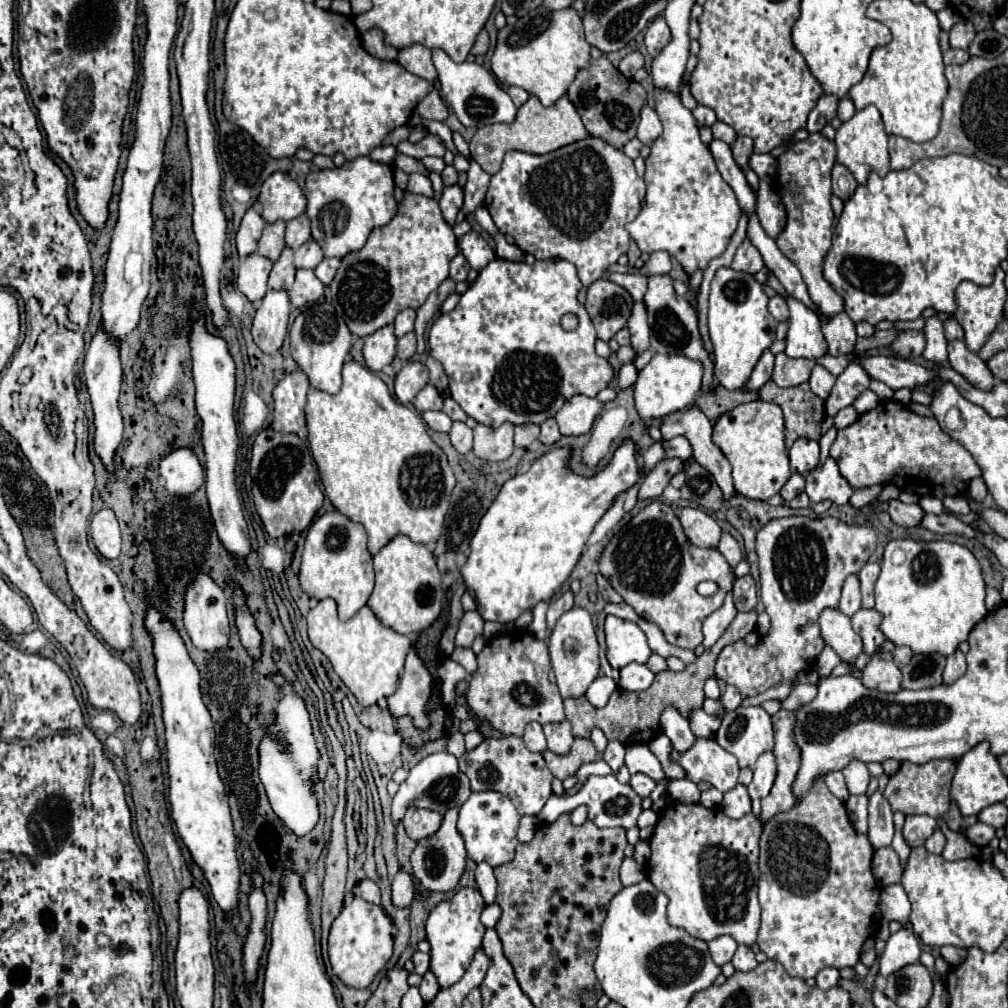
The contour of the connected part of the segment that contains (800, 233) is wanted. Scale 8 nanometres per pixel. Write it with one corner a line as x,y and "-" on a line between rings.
821,132
809,134
807,140
791,144
779,158
779,194
785,204
787,224
777,238
777,248
801,270
809,288
811,300
819,306
821,314
835,316
843,310
841,296
823,278
823,260
831,246
833,236
833,210
831,210
831,168
835,164
835,142

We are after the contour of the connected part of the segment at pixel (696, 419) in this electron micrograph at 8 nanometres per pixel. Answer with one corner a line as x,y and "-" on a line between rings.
689,406
685,410
667,414
659,428
665,440
685,436
693,448
693,458
715,476
725,498
731,498
735,494
731,480
731,464
727,462
723,452
713,444
713,424
697,406

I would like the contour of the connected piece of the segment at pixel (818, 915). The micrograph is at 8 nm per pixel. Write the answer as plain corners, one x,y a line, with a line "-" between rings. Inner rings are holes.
819,778
811,788
809,792
805,792
801,796
801,800
787,812
779,812
775,814
769,822
763,824
763,834
761,834
761,854
759,854
759,870
761,870
761,876
759,876
759,904
761,904
761,928
759,928
759,936
757,936
757,944
761,948
761,952
767,954
767,958
771,960
777,960
783,964
783,968
787,970
789,976
797,976
797,978
815,978
823,968
827,966
833,966
833,968
845,968
845,966
855,966
859,962
859,954
861,954
861,946
863,942
873,936
877,932
877,926
879,926
879,886
871,874
871,856
873,856
873,846
871,842
867,840
867,836
859,836
855,832
855,828
851,826
849,822
849,816
847,816
847,810
845,810
845,804
833,796
827,788
827,784

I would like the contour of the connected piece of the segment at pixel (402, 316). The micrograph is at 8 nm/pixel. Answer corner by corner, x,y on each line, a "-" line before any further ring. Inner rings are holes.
407,308
407,310
399,312
397,318
395,318
395,336
401,338
407,332
411,332
413,330
413,322
415,322
415,310

